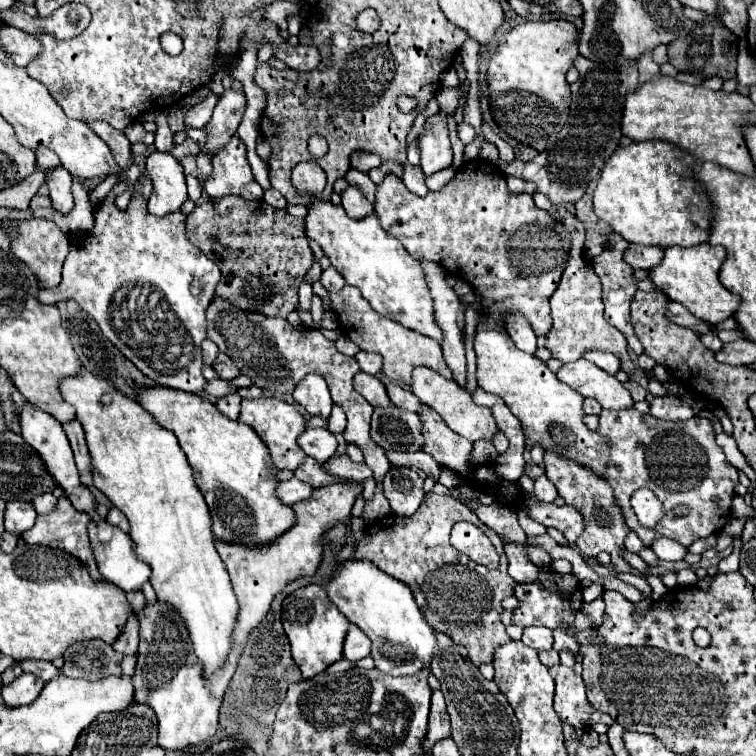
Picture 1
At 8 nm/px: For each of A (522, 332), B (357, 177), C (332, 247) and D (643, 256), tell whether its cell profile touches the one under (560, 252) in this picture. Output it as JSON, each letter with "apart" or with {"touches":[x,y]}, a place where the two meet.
{"A":{"touches":[524,318]},"B":{"touches":[374,195]},"C":{"touches":[395,237]},"D":"apart"}

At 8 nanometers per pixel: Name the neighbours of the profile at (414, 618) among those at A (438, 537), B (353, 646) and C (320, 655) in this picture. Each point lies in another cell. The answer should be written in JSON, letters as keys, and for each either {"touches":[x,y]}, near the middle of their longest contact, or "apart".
{"A":{"touches":[403,583]},"B":{"touches":[365,635]},"C":{"touches":[336,605]}}

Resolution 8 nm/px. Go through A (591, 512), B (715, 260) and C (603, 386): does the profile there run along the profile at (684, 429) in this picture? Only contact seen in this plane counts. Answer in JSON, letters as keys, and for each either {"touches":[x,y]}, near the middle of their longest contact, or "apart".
{"A":{"touches":[616,500]},"B":"apart","C":{"touches":[617,410]}}

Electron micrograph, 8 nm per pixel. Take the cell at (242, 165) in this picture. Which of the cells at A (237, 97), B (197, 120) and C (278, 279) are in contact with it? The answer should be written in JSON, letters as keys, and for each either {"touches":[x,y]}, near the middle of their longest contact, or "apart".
{"A":{"touches":[225,144]},"B":"apart","C":{"touches":[237,195]}}

